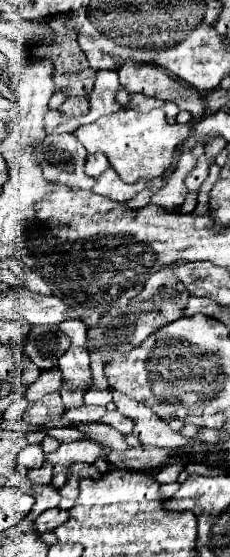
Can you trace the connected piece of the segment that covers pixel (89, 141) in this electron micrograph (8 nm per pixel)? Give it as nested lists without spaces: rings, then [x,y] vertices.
[[[120,109],[108,117],[100,117],[90,125],[82,125],[76,129],[78,141],[86,147],[88,153],[102,151],[110,167],[120,175],[124,183],[136,183],[138,179],[154,179],[160,177],[172,163],[174,153],[182,147],[186,137],[190,137],[190,125],[170,125],[164,119],[164,111],[152,109],[148,113],[136,113],[132,109]]]

